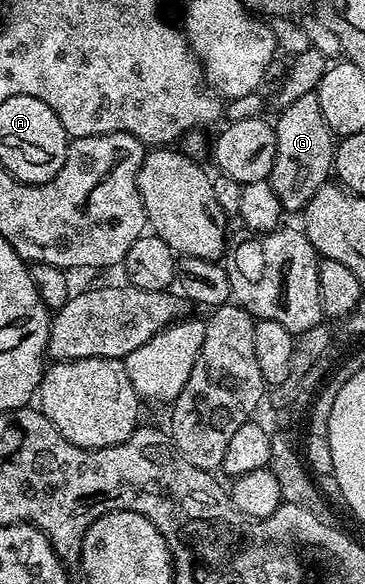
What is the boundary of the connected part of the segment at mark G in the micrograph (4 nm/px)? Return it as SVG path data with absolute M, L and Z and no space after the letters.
M313 92L306 96L298 96L290 105L279 111L280 119L275 119L276 128L276 155L274 156L274 168L272 169L271 184L278 196L280 205L285 211L303 211L308 201L329 181L334 170L334 135L326 124L326 116L322 116L322 108L318 104L318 96Z

